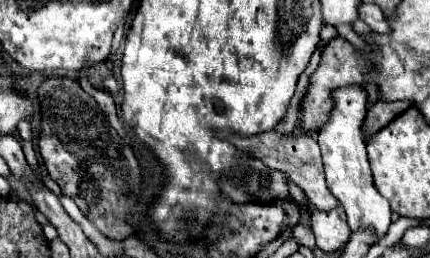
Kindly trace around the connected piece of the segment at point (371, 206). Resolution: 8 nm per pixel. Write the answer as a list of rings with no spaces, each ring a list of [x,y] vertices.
[[[358,85],[340,87],[332,93],[332,99],[334,99],[334,111],[330,113],[330,121],[316,135],[318,145],[322,149],[326,183],[330,187],[330,193],[344,207],[350,229],[352,231],[370,229],[376,239],[382,239],[390,227],[392,211],[388,201],[378,193],[378,189],[374,189],[374,181],[366,157],[366,143],[362,137],[362,121],[366,117],[366,91]]]

